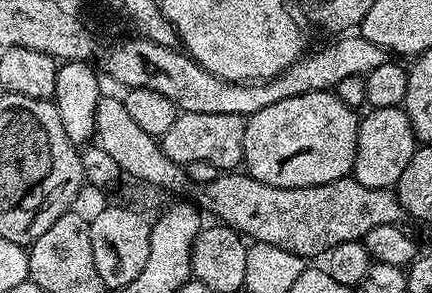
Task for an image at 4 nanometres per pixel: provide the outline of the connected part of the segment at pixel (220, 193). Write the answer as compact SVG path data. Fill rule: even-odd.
M222 172L219 173L216 180L212 180L212 184L201 186L191 182L188 194L191 199L198 198L194 199L197 205L207 215L209 215L208 213L215 214L218 217L215 219L221 225L230 226L239 234L249 236L255 242L287 249L288 252L298 255L303 260L309 260L313 254L325 255L326 250L336 244L365 239L371 226L398 224L403 221L401 218L404 218L402 204L393 189L364 188L364 184L360 184L352 176L328 184L316 184L308 188L276 188L256 180L251 174L245 172Z

